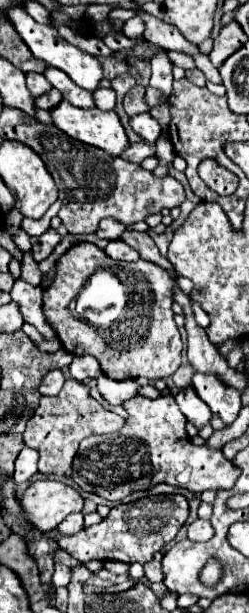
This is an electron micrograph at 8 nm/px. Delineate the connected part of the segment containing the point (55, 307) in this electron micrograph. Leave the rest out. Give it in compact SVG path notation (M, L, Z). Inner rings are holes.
M81 241L73 247L69 247L59 261L55 263L55 279L53 283L43 291L43 313L49 321L49 325L57 331L59 341L63 345L63 349L67 347L77 347L79 353L73 355L93 355L99 359L103 373L109 379L115 381L125 381L125 379L137 379L137 377L147 377L149 381L157 381L157 379L165 379L169 375L173 375L179 365L181 365L181 335L179 329L175 325L175 313L173 313L173 287L175 287L175 273L167 271L167 269L159 269L159 265L151 265L149 261L139 259L137 263L125 263L125 261L115 261L109 259L101 247L97 247L95 243L89 241ZM95 269L105 269L109 273L113 273L119 281L121 281L121 311L117 313L117 307L113 307L111 317L107 315L107 323L99 323L99 311L95 311L95 321L85 319L79 321L79 317L73 315L71 311L71 303L75 301L75 297L79 295L79 289L83 287L83 281L87 281L87 277L91 277L91 273L95 273Z

